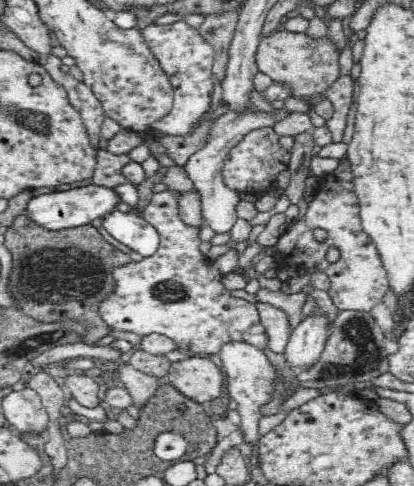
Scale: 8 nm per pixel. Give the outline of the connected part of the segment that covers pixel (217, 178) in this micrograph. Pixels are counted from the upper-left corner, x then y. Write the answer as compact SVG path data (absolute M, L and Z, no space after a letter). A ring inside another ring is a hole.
M247 107L243 111L231 111L219 116L211 125L208 140L201 150L196 151L187 160L184 168L186 173L194 183L194 187L200 193L200 202L202 205L202 215L205 225L209 226L215 234L229 233L238 221L237 204L241 201L239 192L229 189L223 181L221 167L223 161L227 158L227 153L231 147L235 147L246 133L259 129L262 126L271 125L278 120L285 119L291 112L286 108L273 109L273 111L262 111L256 107Z

